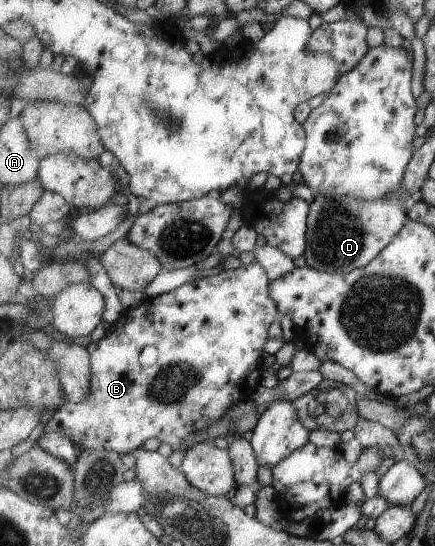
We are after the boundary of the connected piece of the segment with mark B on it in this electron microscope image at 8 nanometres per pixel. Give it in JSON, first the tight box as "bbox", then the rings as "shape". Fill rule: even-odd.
{"bbox":[45,263,280,454],"shape":[[[250,263],[249,265],[241,265],[234,270],[222,270],[214,276],[206,276],[194,281],[190,281],[181,287],[178,287],[171,293],[156,297],[154,299],[145,297],[144,300],[134,307],[126,310],[122,318],[113,326],[112,331],[100,339],[98,343],[91,342],[87,347],[91,354],[91,387],[90,397],[81,403],[72,403],[72,401],[65,401],[64,405],[60,407],[53,415],[47,418],[45,424],[45,431],[51,433],[62,433],[66,435],[71,441],[76,443],[81,449],[104,449],[116,451],[120,454],[133,453],[136,449],[144,446],[146,441],[156,438],[161,443],[168,444],[172,451],[186,451],[184,450],[184,439],[190,433],[198,433],[214,423],[218,423],[224,415],[227,415],[232,409],[232,405],[236,403],[250,400],[252,393],[258,389],[263,381],[263,374],[266,368],[264,367],[264,345],[270,339],[270,327],[272,323],[280,316],[278,305],[270,295],[271,280],[268,276],[267,270],[259,263]],[[146,347],[156,347],[159,353],[157,361],[144,367],[140,365],[138,357]]]}

